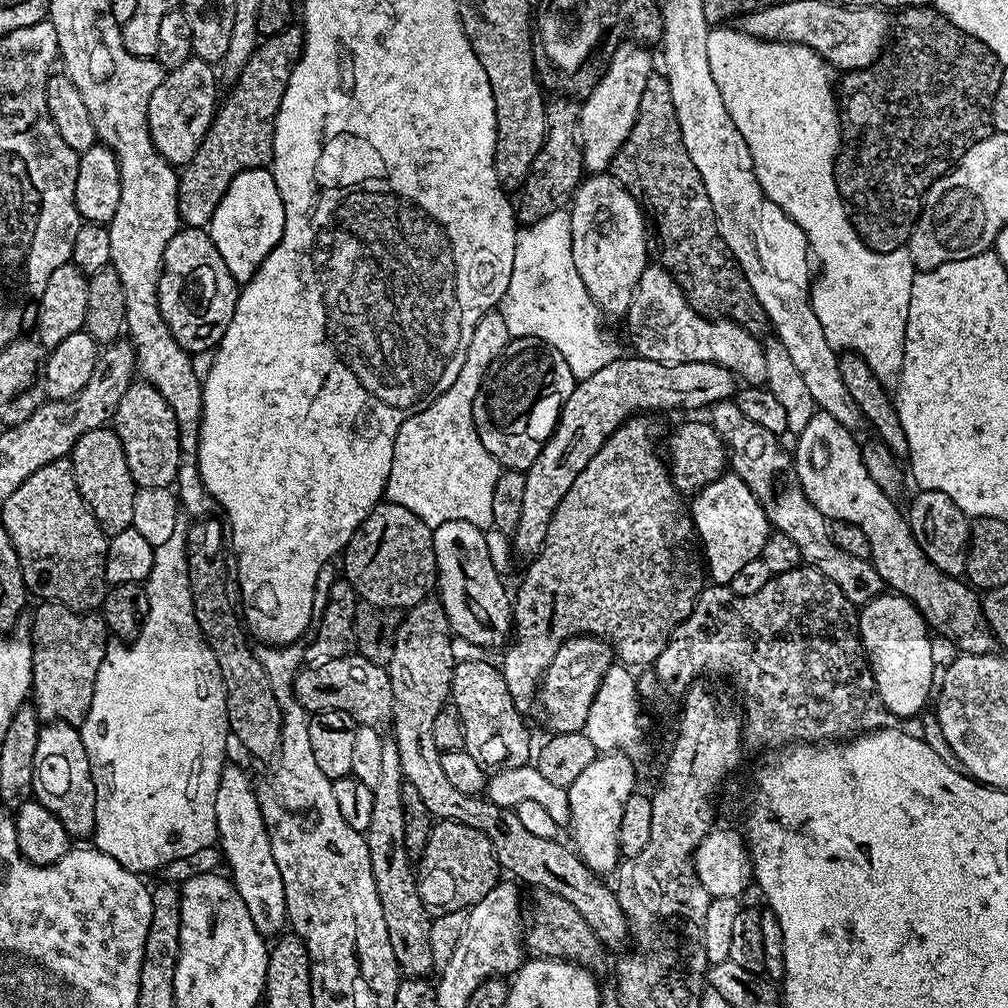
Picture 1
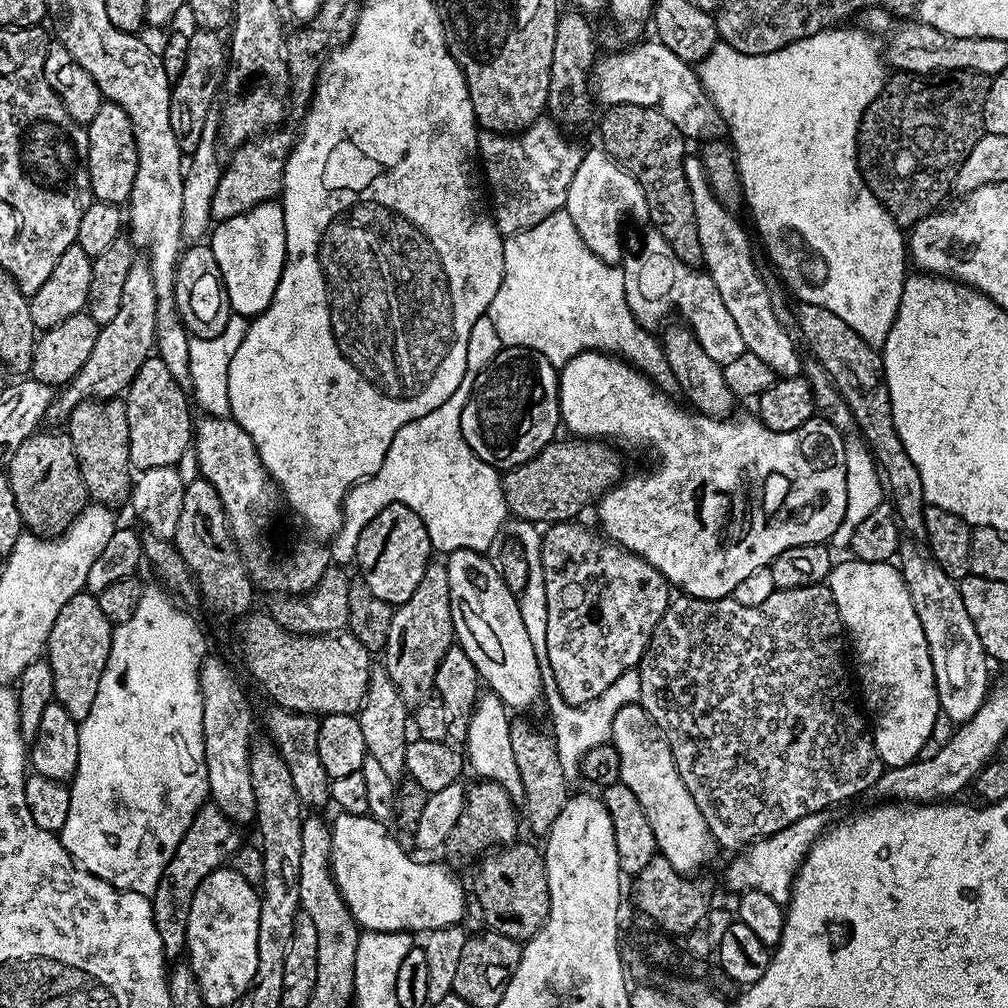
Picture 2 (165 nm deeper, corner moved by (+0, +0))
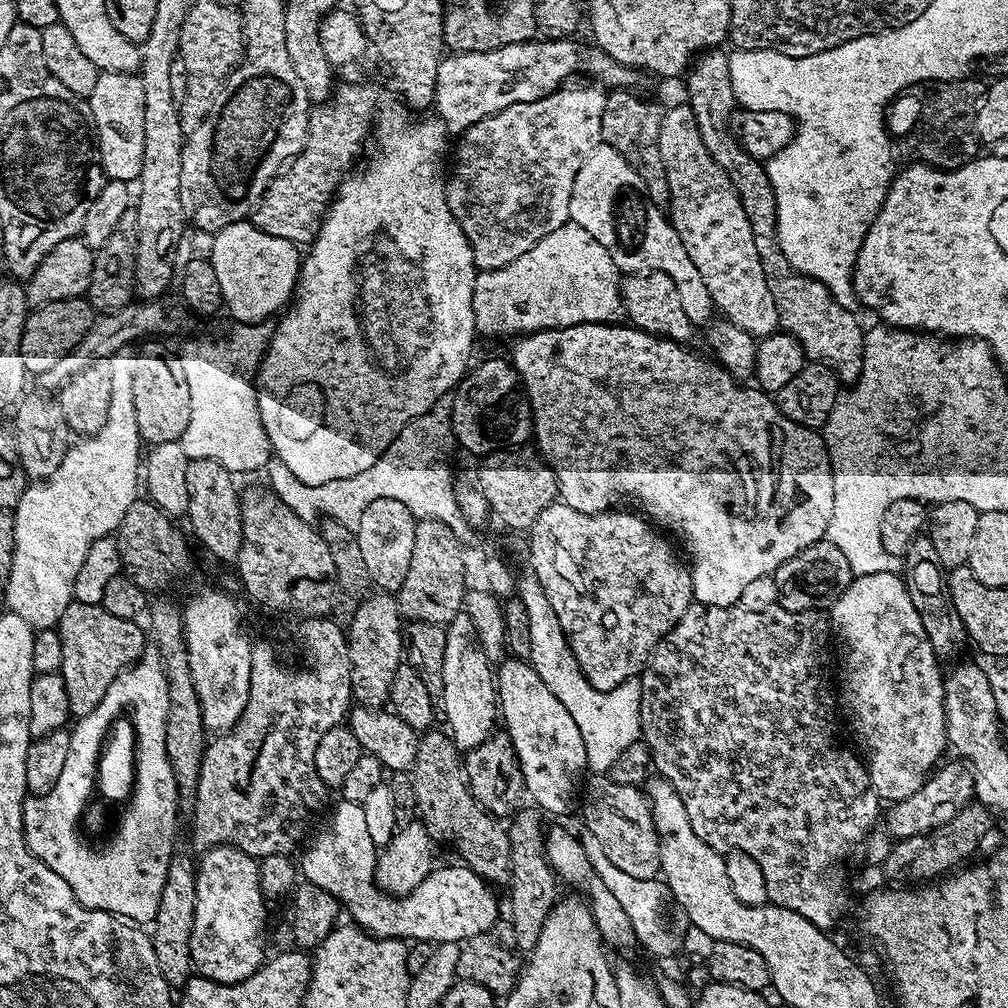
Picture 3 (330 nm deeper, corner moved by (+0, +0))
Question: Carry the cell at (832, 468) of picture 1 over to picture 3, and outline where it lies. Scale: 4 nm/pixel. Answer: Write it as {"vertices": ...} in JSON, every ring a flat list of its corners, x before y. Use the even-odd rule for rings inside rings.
{"vertices":[[579,324,578,326,566,326,565,328,551,328,550,330,542,330,541,332,527,333,515,341,516,344,512,348,512,356,510,355,510,363,515,368,516,373,520,375,526,393,526,399,532,406,532,430,534,433,534,441,540,449,539,455,543,457,547,464,556,472,556,487,558,496,563,503,569,504,574,510,578,510,582,514,598,514,599,512,607,512,619,502,623,496,629,496,632,500,640,503,639,511,657,529,665,530,669,528,678,539,684,543,684,548,688,551,687,559,690,561,690,571,692,574,692,594,697,604,709,604,710,606,726,606,733,607,739,601,742,590,746,590,749,582,754,582,754,578,762,578,763,576,771,576,776,569,784,564,790,558,794,558,802,550,806,550,811,544,817,544,820,540,825,539,828,523,830,522,830,514,834,510,834,478,832,477,832,460,828,456,828,446,824,442,824,437,819,431,804,428,800,424,790,422,786,417,780,415,780,409,776,406,776,401,769,393,761,390,759,387,744,388,741,381,737,380,724,368,720,367,715,359,707,358,703,360,700,356,695,356,692,352,687,352,683,343,675,340,669,340,666,336,655,336,649,332,643,332,640,328,625,326,619,324]]}

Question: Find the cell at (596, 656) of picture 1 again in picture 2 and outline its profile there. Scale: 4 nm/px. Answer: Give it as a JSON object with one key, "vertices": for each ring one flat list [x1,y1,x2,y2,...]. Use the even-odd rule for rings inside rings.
{"vertices":[[556,522,551,525,552,528,543,533,541,542,541,562,542,570,545,571,545,592,546,602,548,603,549,625,554,626,554,673,555,687,561,692,562,698,567,704,581,705,591,700,596,700,604,690,620,674,626,670,637,667,640,659,644,657,644,651,648,648,648,643,652,641,652,631,658,626,662,614,668,608,670,603,670,585,661,572,650,562,646,562,641,556,633,556,632,553,620,547,619,544,612,543,611,540,603,535,591,532,588,528,583,528,580,522]]}

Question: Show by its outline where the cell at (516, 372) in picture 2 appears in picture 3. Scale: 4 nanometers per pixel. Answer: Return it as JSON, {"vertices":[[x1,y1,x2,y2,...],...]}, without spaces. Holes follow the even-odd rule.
{"vertices":[[507,359,484,360,473,367,464,379,456,385,454,395,450,400,450,432,468,452,473,452,476,458,491,454,505,446,520,446,524,439,533,435,532,406,526,399,526,393,520,375]]}

